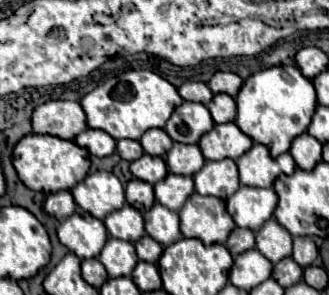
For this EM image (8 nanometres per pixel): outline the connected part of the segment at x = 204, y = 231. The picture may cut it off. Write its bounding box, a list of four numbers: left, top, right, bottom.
[180,192,234,244]

